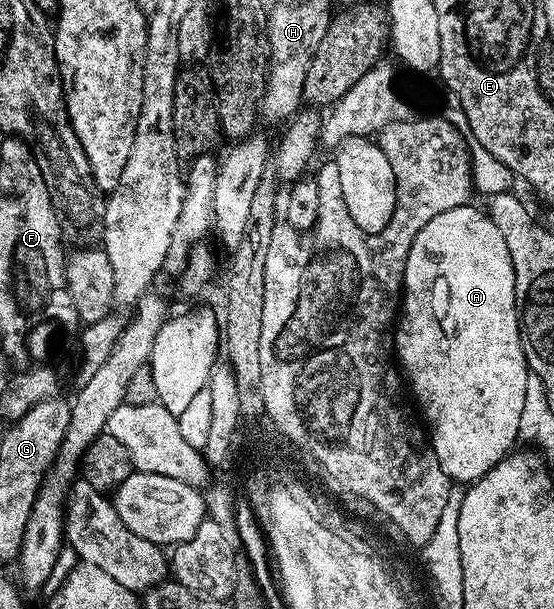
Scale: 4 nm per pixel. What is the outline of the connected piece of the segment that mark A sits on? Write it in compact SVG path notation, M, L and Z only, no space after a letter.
M476 204L450 208L450 212L441 212L438 216L434 216L434 220L430 220L430 224L426 224L426 228L422 228L422 232L418 232L418 236L414 236L410 256L406 256L402 305L398 311L398 325L394 330L394 354L398 359L399 369L406 379L407 389L410 394L412 389L413 396L420 398L420 410L424 413L423 421L430 431L432 451L438 456L438 464L442 464L442 472L446 472L446 476L453 483L476 482L482 476L486 476L490 468L494 468L513 453L517 445L515 442L520 438L520 425L526 408L526 376L530 371L520 339L520 313L516 311L514 292L514 264L510 264L510 252L506 249L506 240L502 240L502 232L498 232L492 217L481 207L479 210Z

